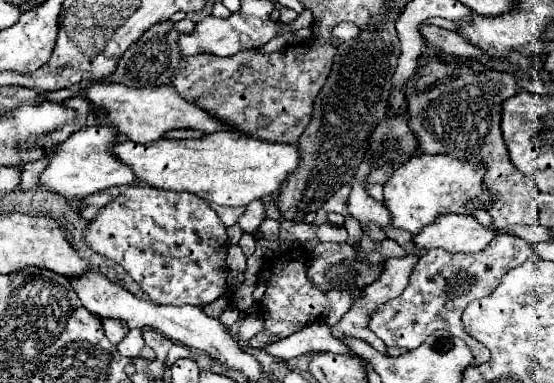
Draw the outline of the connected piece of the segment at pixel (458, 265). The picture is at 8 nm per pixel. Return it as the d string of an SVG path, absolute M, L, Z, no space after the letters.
M499 232L497 238L493 240L493 244L489 244L485 250L481 250L477 254L447 252L443 248L431 248L417 262L407 290L401 296L381 304L371 314L369 330L375 332L389 348L397 346L397 348L413 350L413 348L421 346L429 334L433 334L439 328L445 328L447 332L465 340L465 344L473 352L471 366L485 364L489 360L487 348L475 346L475 340L463 330L461 314L471 300L491 294L507 270L519 266L521 262L525 262L533 256L535 256L533 246L527 240L523 240L511 232Z

